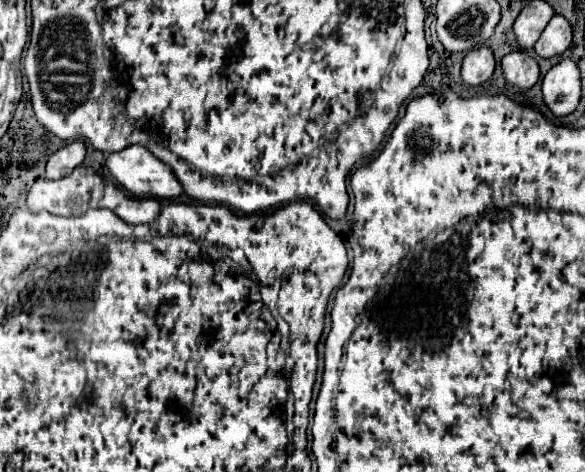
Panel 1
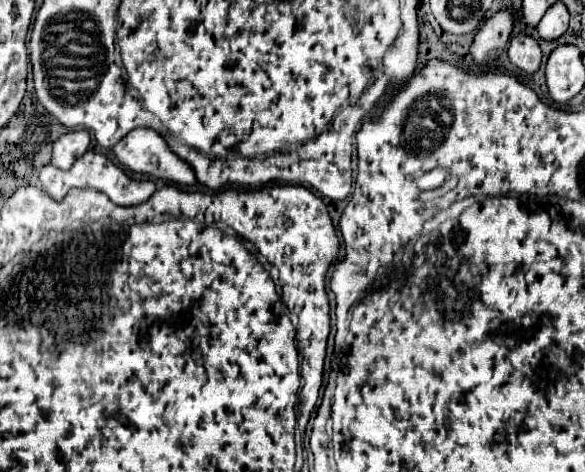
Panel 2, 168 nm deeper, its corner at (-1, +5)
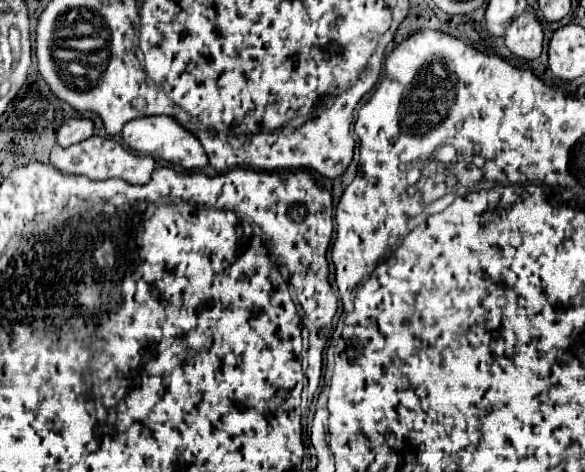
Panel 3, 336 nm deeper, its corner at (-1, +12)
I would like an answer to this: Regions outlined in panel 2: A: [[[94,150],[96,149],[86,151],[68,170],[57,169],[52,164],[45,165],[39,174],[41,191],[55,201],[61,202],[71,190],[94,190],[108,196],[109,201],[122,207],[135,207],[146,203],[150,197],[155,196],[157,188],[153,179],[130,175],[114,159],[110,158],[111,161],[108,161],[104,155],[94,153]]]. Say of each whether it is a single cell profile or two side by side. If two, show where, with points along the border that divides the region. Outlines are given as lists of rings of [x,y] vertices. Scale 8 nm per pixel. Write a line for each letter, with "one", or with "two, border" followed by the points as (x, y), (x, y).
A: one

